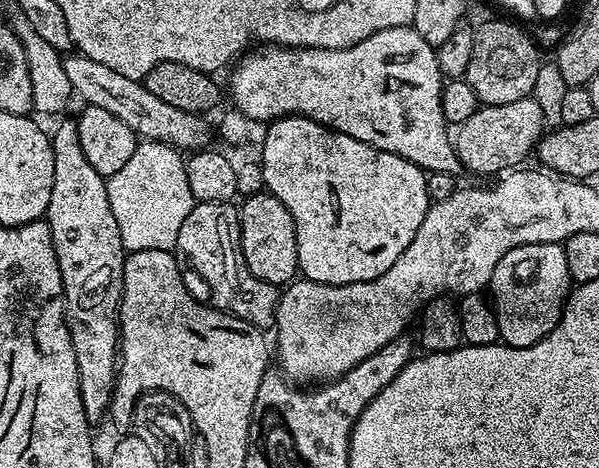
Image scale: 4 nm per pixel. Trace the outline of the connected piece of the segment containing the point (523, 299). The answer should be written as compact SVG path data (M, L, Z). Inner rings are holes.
M533 243L532 245L513 247L513 251L506 253L501 259L501 263L497 263L489 286L489 300L497 315L499 341L520 349L545 339L549 335L549 331L553 331L553 327L561 319L563 305L572 288L569 263L565 263L565 251L562 244Z

